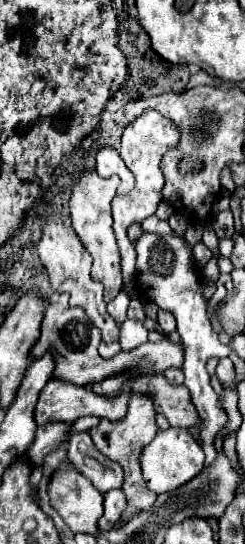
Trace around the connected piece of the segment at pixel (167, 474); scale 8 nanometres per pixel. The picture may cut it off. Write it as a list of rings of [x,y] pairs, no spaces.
[[[171,426],[167,430],[157,432],[153,442],[141,450],[139,462],[141,462],[141,470],[143,470],[143,478],[145,478],[147,486],[155,494],[163,494],[173,488],[179,488],[181,484],[189,482],[191,478],[195,478],[205,466],[205,454],[203,454],[201,444],[191,436],[189,430]]]

